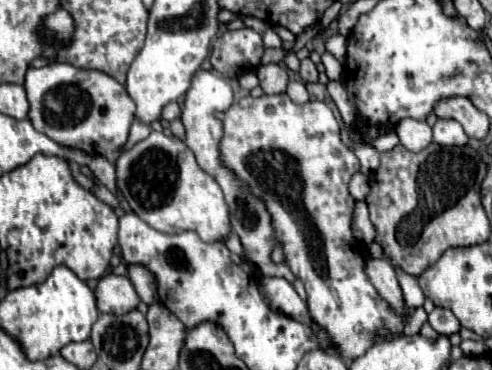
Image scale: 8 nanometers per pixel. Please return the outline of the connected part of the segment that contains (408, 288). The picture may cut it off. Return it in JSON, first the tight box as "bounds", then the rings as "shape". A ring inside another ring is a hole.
{"bounds":[396,270,424,308],"shape":[[[396,270],[396,274],[398,274],[398,282],[402,286],[404,300],[406,300],[408,308],[420,308],[424,304],[424,294],[420,290],[418,278],[416,276],[410,276],[410,274],[404,274],[402,270]]]}

